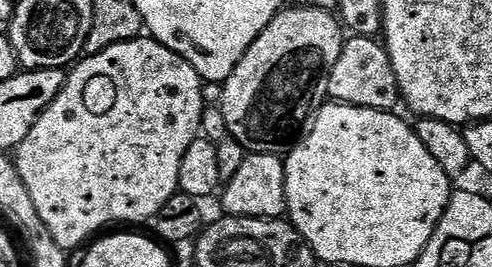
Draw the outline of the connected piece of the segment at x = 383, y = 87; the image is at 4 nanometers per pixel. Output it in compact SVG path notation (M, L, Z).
M354 34L344 39L341 58L337 58L333 70L325 77L325 92L334 103L382 112L392 111L401 100L386 47L378 39Z

